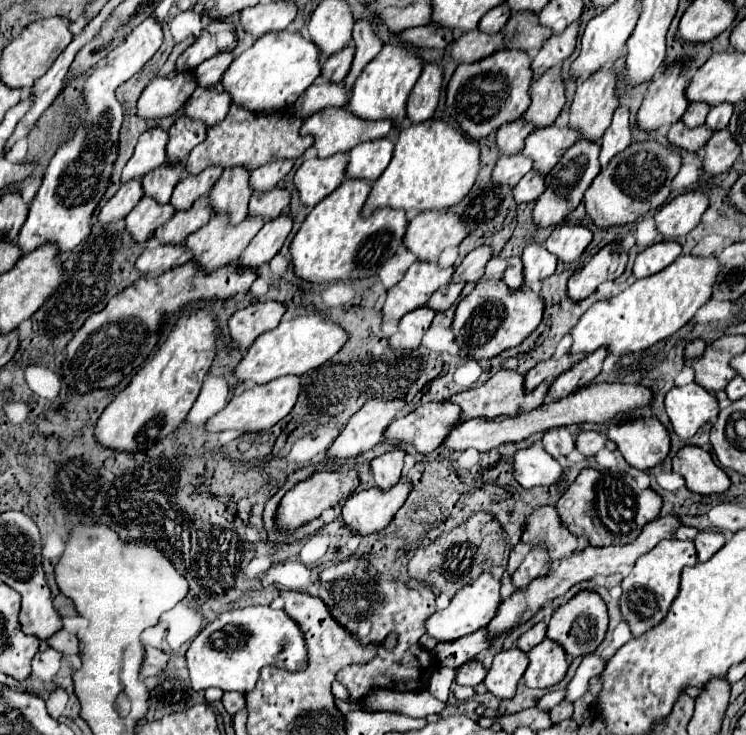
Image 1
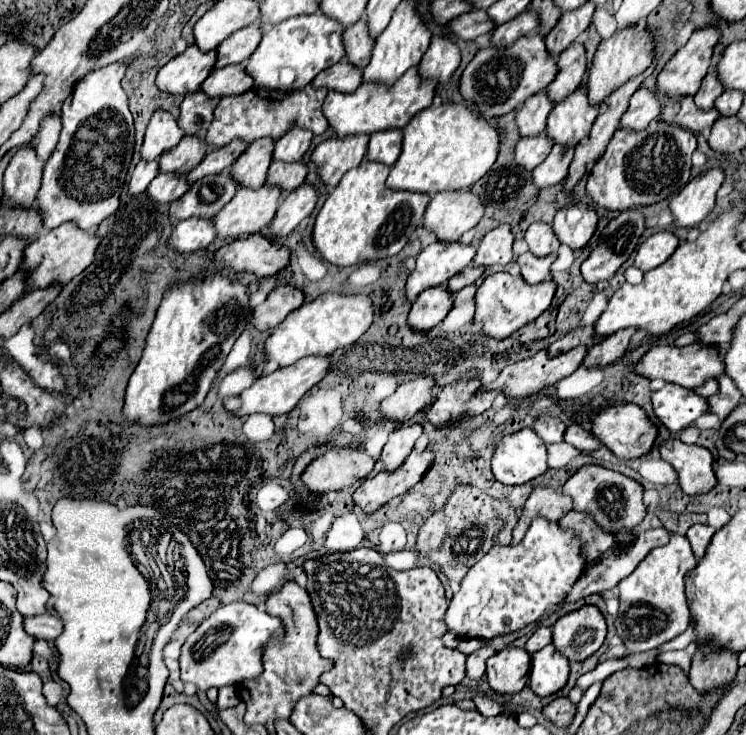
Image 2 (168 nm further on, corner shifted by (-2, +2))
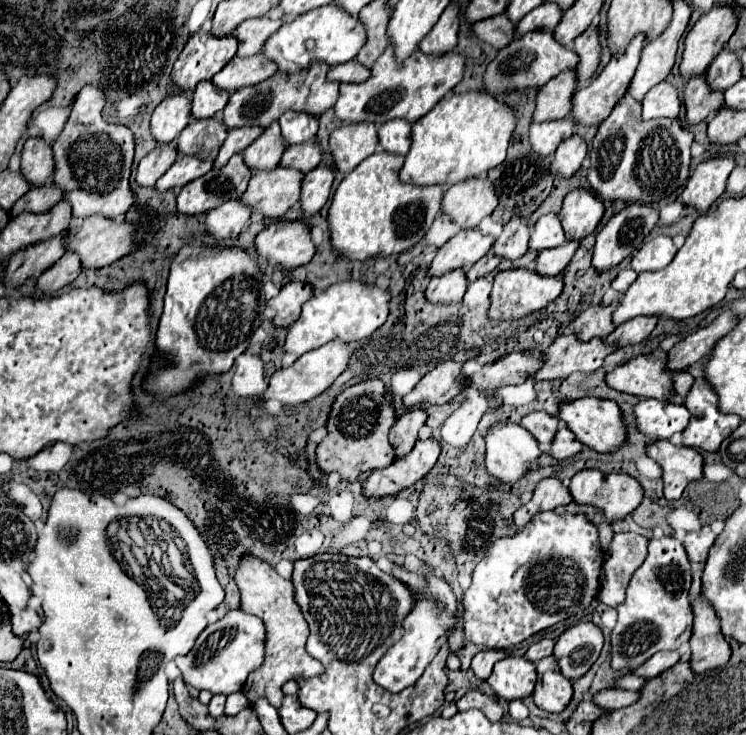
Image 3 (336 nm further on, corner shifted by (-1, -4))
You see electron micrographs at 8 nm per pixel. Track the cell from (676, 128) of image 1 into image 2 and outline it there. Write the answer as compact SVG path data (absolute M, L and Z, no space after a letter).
M685 97L681 101L681 111L675 117L675 123L691 133L701 133L705 127L711 129L715 119L719 117L717 109L709 109L709 111L699 111L697 105L693 103L693 97Z

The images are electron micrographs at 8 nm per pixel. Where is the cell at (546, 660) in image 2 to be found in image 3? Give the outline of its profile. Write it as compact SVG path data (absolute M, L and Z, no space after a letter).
M544 657L536 665L538 683L532 695L536 707L548 713L562 713L572 701L572 683L562 677L554 657Z

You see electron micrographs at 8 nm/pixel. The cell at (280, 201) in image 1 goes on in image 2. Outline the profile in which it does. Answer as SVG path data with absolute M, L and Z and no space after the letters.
M273 161L267 171L265 185L279 187L281 191L295 191L295 187L299 187L305 181L305 175L307 175L307 167L301 161L299 163Z

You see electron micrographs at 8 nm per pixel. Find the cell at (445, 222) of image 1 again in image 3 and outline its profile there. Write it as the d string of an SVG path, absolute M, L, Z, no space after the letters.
M474 177L474 181L462 181L462 185L452 185L444 193L442 213L450 215L462 229L476 227L486 215L490 215L498 205L498 193L494 193L494 185L490 185L488 177Z

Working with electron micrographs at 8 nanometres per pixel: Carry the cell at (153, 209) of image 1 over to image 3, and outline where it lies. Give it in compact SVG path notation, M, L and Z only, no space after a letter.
M178 157L174 161L174 165L160 177L160 181L156 183L156 189L166 191L166 189L182 189L186 183L194 181L196 177L202 177L204 173L208 173L212 169L214 161L204 161L200 157Z

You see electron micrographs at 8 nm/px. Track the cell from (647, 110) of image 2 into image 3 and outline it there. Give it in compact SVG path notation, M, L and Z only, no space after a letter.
M662 81L656 87L652 87L644 101L642 101L642 117L644 119L656 119L656 117L678 117L680 113L680 91L670 81Z

